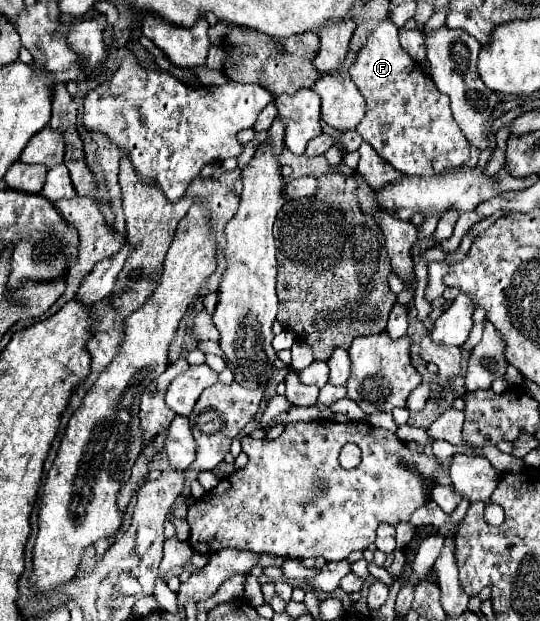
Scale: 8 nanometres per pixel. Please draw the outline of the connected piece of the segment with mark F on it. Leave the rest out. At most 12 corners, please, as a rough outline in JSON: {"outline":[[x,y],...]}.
{"outline":[[381,21],[349,69],[355,131],[403,175],[457,171],[469,143]]}

